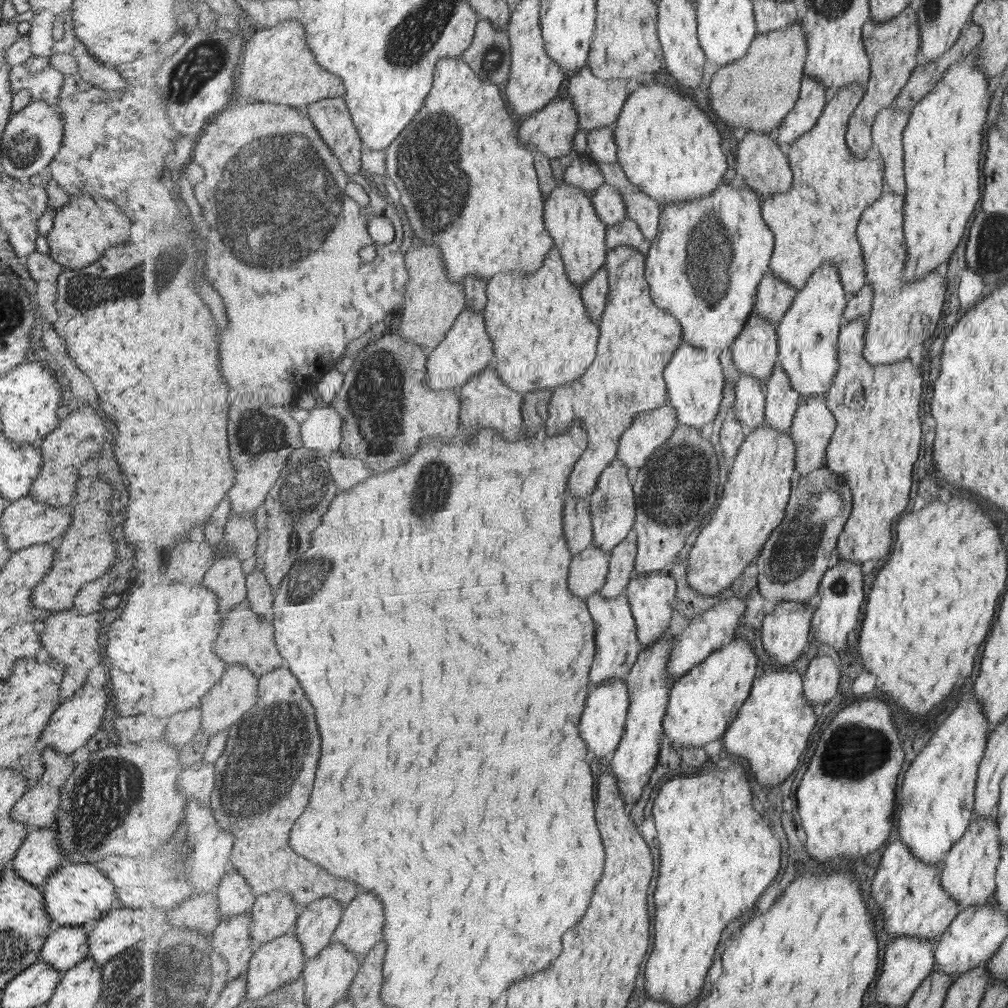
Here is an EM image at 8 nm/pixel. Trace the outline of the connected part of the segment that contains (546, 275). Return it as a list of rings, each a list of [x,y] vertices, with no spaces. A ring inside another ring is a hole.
[[[555,245],[541,268],[524,275],[502,272],[488,281],[485,308],[488,331],[494,340],[494,369],[501,380],[521,394],[557,387],[581,379],[597,357],[602,328],[588,313],[578,287],[567,274],[566,262]]]

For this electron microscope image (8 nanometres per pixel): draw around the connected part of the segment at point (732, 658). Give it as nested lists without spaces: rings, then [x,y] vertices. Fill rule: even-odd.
[[[730,639],[673,684],[664,727],[666,738],[674,750],[679,752],[685,747],[713,749],[721,742],[726,730],[750,698],[755,679],[760,673],[757,662],[759,658],[750,641]]]

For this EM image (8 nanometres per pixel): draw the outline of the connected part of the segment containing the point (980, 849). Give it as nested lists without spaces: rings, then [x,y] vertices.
[[[995,814],[975,816],[967,833],[963,835],[963,839],[951,848],[943,861],[942,885],[963,909],[985,905],[987,898],[994,893],[994,872],[998,870],[998,862],[1001,859],[999,857],[1001,846],[999,829],[994,818]]]

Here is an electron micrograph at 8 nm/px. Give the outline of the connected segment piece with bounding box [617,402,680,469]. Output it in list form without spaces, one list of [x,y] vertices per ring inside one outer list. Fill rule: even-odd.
[[[668,402],[662,408],[641,413],[634,420],[631,428],[628,428],[627,432],[622,436],[617,459],[622,460],[629,468],[640,469],[644,467],[650,456],[674,435],[679,423],[677,410],[675,410],[671,402]]]

